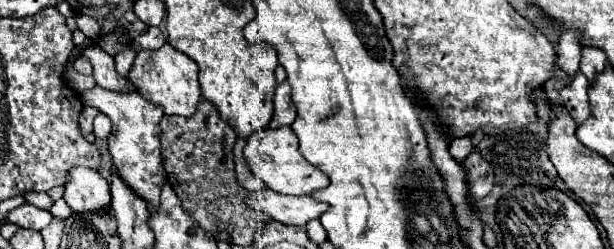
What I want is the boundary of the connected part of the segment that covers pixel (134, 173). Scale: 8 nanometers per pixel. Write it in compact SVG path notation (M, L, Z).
M136 88L130 92L112 92L112 90L86 90L82 94L84 106L94 106L100 112L104 112L112 120L112 134L108 136L108 150L112 156L112 162L120 176L124 176L124 182L132 186L144 200L150 202L152 208L158 208L160 204L160 188L166 180L162 158L160 158L160 118L162 110L160 106L154 106L150 100L146 100Z

